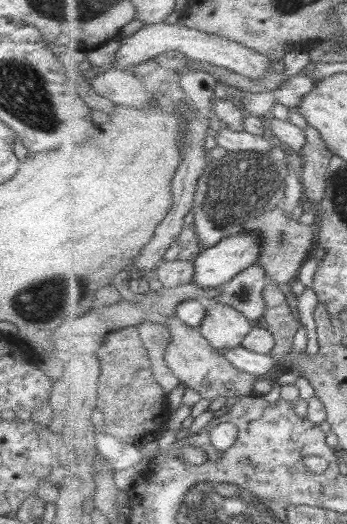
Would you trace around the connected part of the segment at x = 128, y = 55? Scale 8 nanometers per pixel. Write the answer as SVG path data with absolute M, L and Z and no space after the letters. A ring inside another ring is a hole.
M163 21L162 23L144 25L136 33L124 37L121 48L117 51L116 63L113 68L131 72L137 64L143 64L145 60L151 60L151 58L159 56L161 52L169 52L169 50L182 52L189 58L192 64L202 60L211 65L222 66L249 78L261 78L273 66L272 61L266 54L261 54L248 46L243 46L241 43L216 34L209 34L205 31L183 26L179 22L165 24Z

